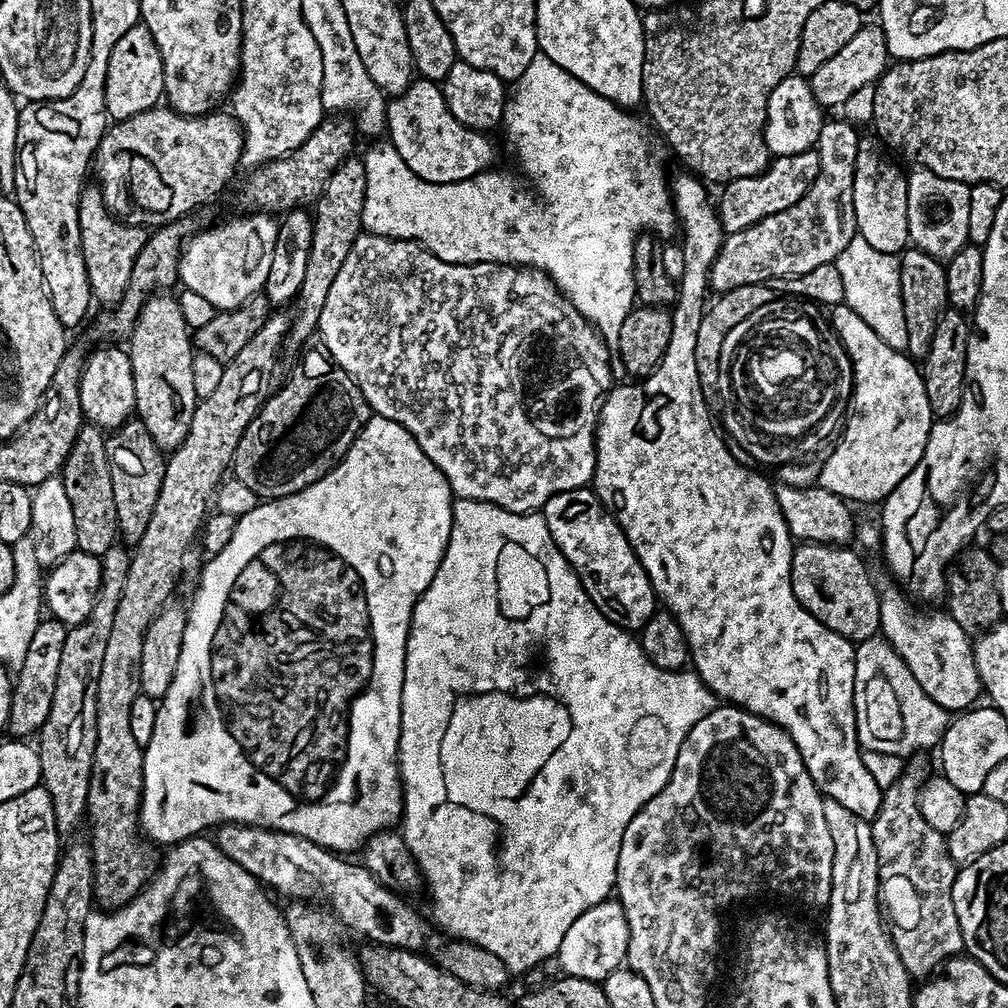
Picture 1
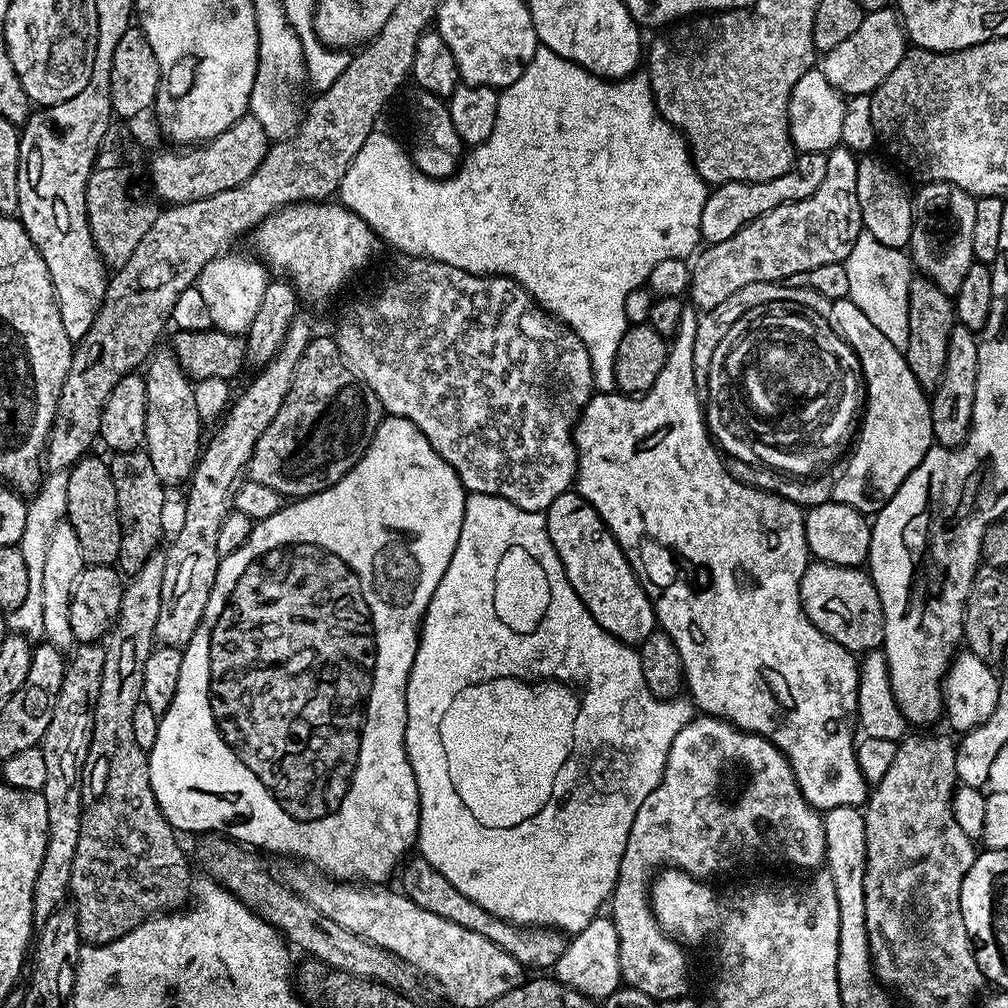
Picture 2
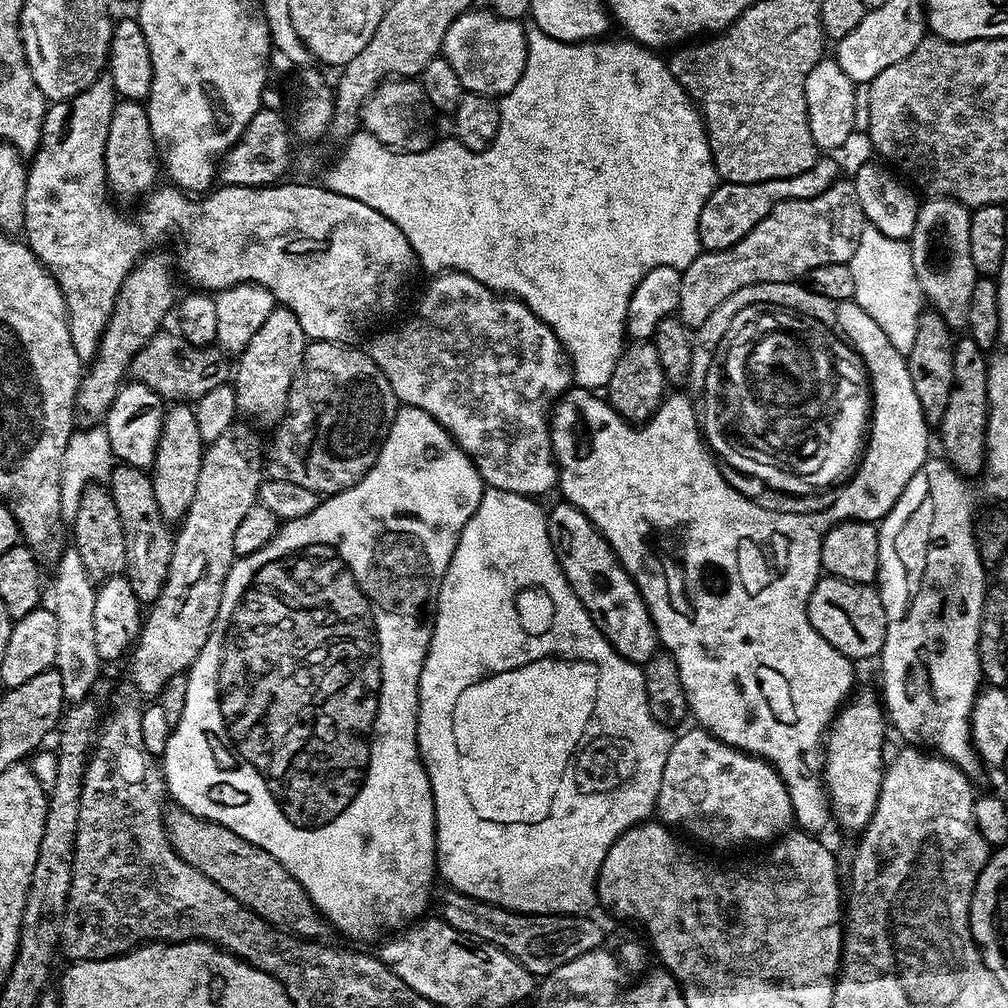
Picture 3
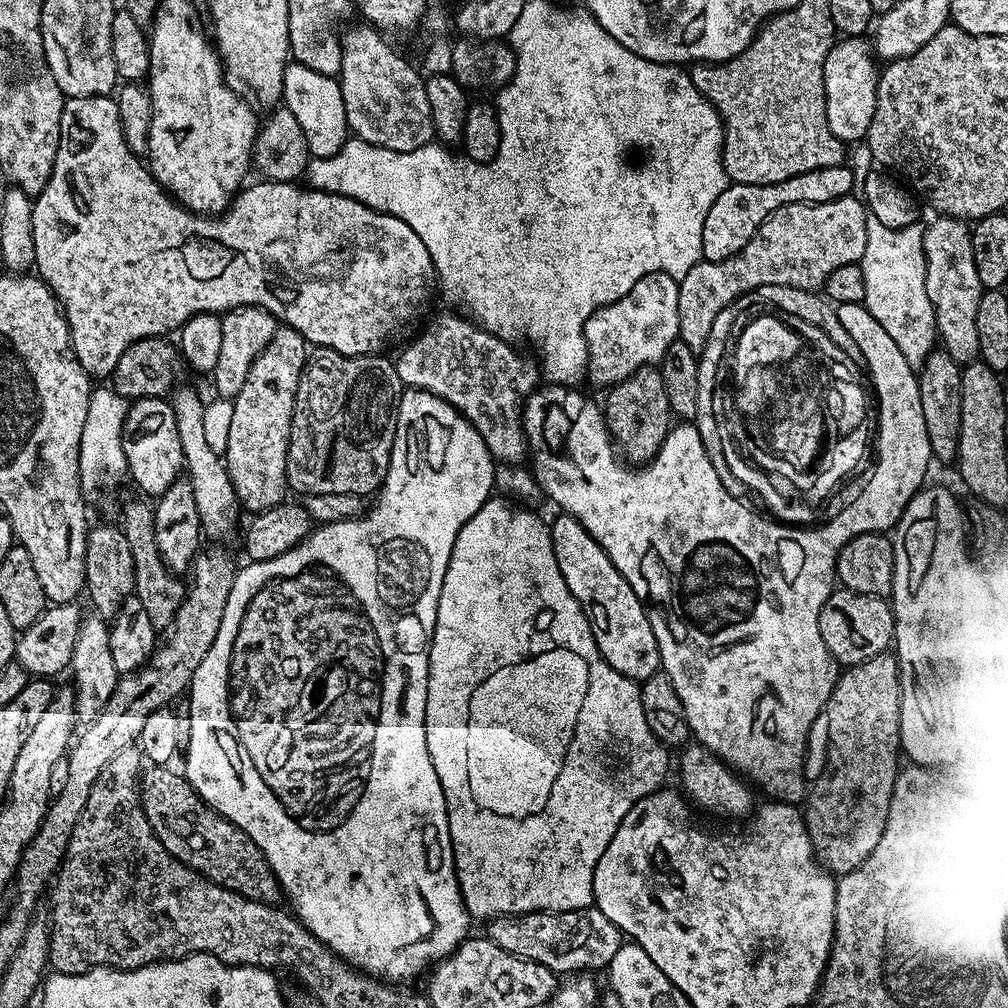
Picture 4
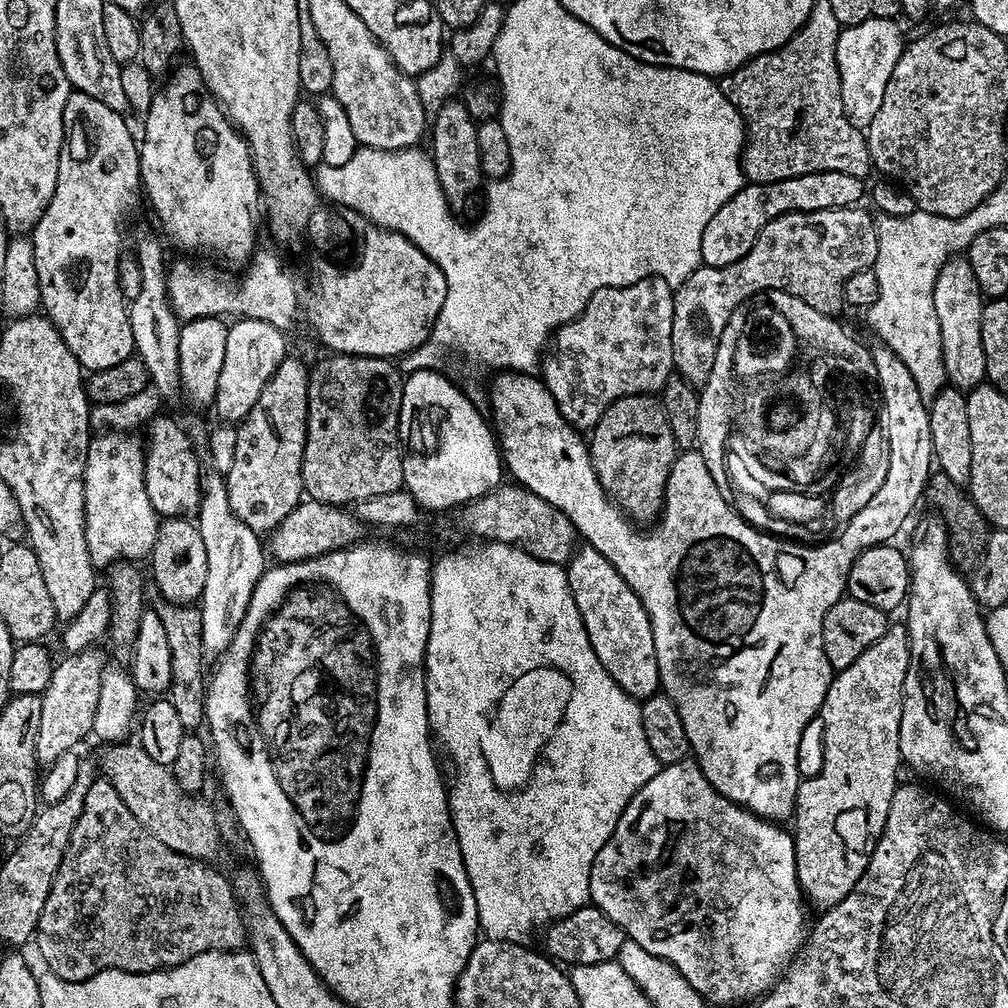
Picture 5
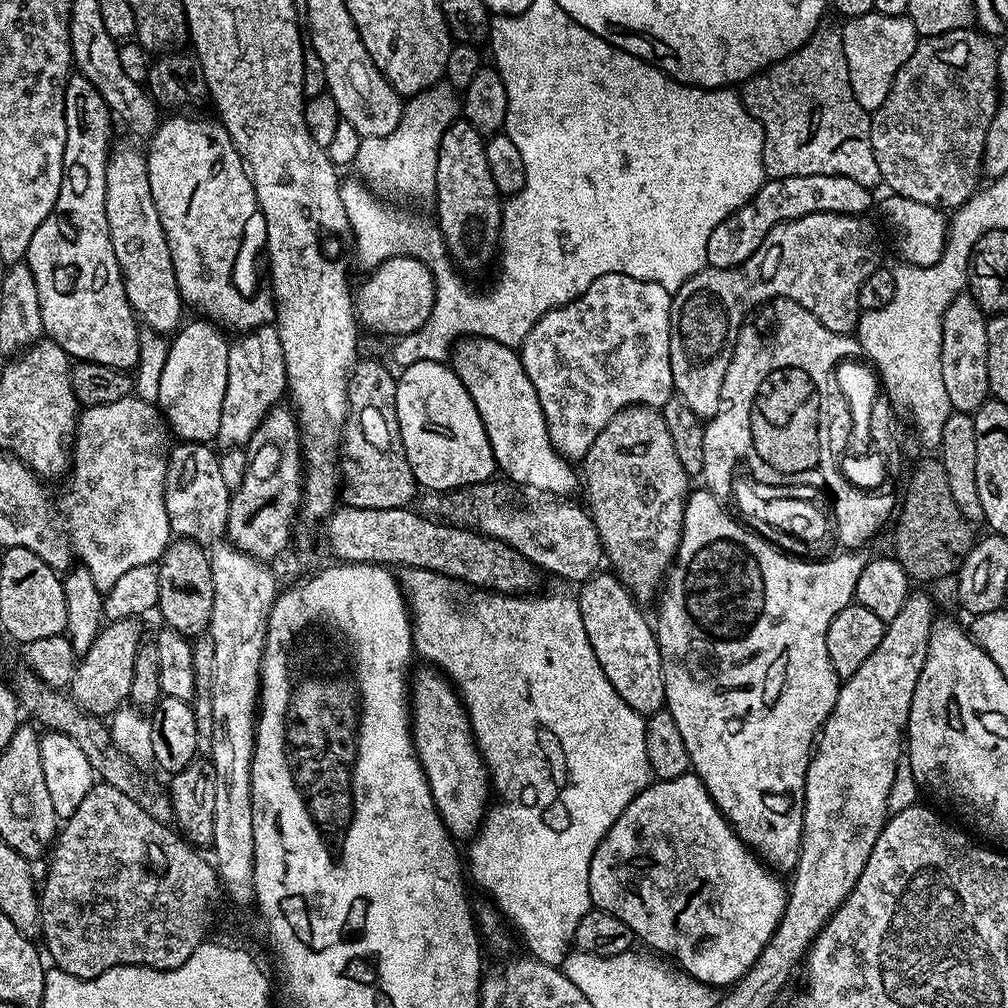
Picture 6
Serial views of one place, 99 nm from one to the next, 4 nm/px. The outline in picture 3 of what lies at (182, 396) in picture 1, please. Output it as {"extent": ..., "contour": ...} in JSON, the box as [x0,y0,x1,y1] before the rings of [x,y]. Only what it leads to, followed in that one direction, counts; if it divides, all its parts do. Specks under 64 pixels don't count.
{"extent":[150,403,205,522],"contour":[[[173,403],[164,414],[156,462],[150,472],[154,498],[157,499],[162,518],[167,522],[183,521],[190,502],[194,502],[194,490],[198,490],[198,474],[202,470],[205,447],[203,438],[198,434],[195,411],[187,403]]]}

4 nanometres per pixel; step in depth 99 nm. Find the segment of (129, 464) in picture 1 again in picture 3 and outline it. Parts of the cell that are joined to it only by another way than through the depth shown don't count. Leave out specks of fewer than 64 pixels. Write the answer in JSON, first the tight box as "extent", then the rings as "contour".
{"extent":[108,465,173,606],"contour":[[[115,465],[108,489],[118,509],[119,522],[126,538],[127,566],[124,575],[141,605],[148,606],[161,594],[169,573],[170,558],[173,557],[173,533],[169,532],[169,523],[162,518],[151,475],[145,470],[128,465]]]}

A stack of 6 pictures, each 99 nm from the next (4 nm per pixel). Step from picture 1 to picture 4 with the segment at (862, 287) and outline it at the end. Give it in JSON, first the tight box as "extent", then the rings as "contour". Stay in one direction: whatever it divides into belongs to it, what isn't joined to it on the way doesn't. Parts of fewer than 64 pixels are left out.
{"extent":[859,214,938,369],"contour":[[[871,214],[866,218],[866,254],[859,263],[866,278],[864,307],[882,322],[886,334],[894,338],[906,362],[919,369],[938,344],[934,306],[924,292],[924,228],[919,223],[901,228],[882,226]]]}

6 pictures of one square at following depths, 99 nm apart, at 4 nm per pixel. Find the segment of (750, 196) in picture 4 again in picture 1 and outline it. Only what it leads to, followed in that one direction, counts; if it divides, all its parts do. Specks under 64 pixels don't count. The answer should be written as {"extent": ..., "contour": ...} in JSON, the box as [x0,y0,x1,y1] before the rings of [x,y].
{"extent":[718,150,820,233],"contour":[[[813,150],[802,154],[777,156],[758,175],[738,178],[723,185],[721,192],[724,193],[720,196],[720,204],[718,200],[718,211],[725,233],[746,230],[762,222],[762,218],[770,218],[770,214],[778,214],[778,210],[794,206],[794,202],[801,200],[806,190],[810,190],[814,178],[818,178],[819,169],[820,153]]]}

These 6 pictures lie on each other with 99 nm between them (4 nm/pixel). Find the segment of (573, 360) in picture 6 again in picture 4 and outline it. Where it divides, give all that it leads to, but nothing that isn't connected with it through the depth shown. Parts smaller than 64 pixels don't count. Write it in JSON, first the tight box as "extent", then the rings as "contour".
{"extent":[584,272,680,390],"contour":[[[665,272],[646,274],[646,278],[638,278],[634,286],[622,298],[602,306],[590,318],[584,327],[584,337],[588,343],[588,366],[586,380],[597,384],[601,390],[607,390],[614,384],[621,384],[626,378],[630,378],[638,370],[659,365],[660,359],[666,354],[666,350],[679,337],[678,326],[678,290],[680,285],[677,277]]]}

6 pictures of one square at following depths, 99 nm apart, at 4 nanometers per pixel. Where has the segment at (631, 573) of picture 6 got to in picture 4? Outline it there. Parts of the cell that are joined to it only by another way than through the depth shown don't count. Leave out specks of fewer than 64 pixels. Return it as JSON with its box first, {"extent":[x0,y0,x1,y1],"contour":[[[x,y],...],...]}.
{"extent":[602,367,670,466],"contour":[[[659,367],[638,370],[621,384],[612,385],[605,396],[608,397],[602,400],[604,421],[619,455],[632,466],[643,466],[653,460],[668,437],[670,427],[666,386],[662,386]]]}

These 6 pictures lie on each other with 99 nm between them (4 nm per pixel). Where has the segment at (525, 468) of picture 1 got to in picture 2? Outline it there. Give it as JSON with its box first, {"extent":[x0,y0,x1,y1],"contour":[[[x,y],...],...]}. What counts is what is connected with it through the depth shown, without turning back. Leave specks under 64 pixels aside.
{"extent":[334,258,594,512],"contour":[[[412,258],[407,261],[408,265],[397,274],[393,280],[388,280],[373,296],[368,296],[365,300],[356,300],[353,304],[348,304],[344,308],[344,313],[340,316],[340,325],[334,331],[334,339],[340,348],[344,359],[348,361],[353,372],[370,386],[370,390],[374,390],[374,394],[378,398],[378,402],[384,408],[385,413],[389,416],[401,416],[410,422],[414,422],[414,426],[418,426],[418,430],[422,430],[422,434],[426,434],[426,438],[430,442],[430,446],[434,446],[434,450],[438,450],[438,454],[446,462],[450,462],[452,471],[461,482],[464,483],[465,489],[469,493],[477,492],[478,494],[490,494],[491,496],[501,496],[510,502],[514,502],[514,506],[518,506],[522,510],[530,510],[531,512],[544,512],[554,502],[554,498],[558,498],[562,493],[569,491],[573,487],[576,479],[576,443],[572,440],[572,433],[575,429],[577,419],[581,412],[588,404],[588,400],[594,395],[594,385],[592,383],[592,367],[590,366],[590,354],[586,350],[586,346],[582,342],[582,338],[578,338],[578,334],[574,330],[564,327],[563,323],[557,317],[549,316],[524,287],[517,281],[511,280],[508,276],[479,276],[473,272],[467,272],[461,268],[455,268],[449,264],[443,264],[437,260],[427,258]]]}

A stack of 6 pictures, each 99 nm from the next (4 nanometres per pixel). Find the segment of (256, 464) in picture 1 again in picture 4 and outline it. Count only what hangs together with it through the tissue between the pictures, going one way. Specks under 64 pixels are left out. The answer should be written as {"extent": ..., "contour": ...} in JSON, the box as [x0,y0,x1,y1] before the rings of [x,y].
{"extent":[286,347,406,498],"contour":[[[321,347],[309,355],[298,382],[288,443],[286,474],[288,487],[293,493],[309,496],[354,494],[368,498],[380,491],[390,466],[400,397],[406,391],[406,385],[398,378],[395,363],[386,357],[384,354],[343,356],[333,348]]]}

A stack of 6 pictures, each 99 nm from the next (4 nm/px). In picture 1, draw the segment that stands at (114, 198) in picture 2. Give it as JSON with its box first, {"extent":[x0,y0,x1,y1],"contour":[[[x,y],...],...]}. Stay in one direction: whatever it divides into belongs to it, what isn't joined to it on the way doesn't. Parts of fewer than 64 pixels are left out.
{"extent":[78,187,149,306],"contour":[[[81,187],[78,202],[78,230],[82,256],[86,258],[86,278],[90,282],[92,299],[97,305],[111,306],[117,304],[130,282],[130,274],[134,270],[134,262],[138,262],[138,254],[142,254],[142,246],[146,246],[149,233],[141,225],[127,224],[112,214],[104,204],[99,187]]]}

